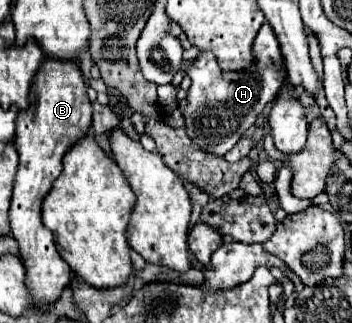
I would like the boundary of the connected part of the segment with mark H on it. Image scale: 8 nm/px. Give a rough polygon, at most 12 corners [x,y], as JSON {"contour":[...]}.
{"contour":[[265,22],[255,66],[219,72],[201,52],[187,76],[185,128],[229,152],[281,86],[285,60]]}

